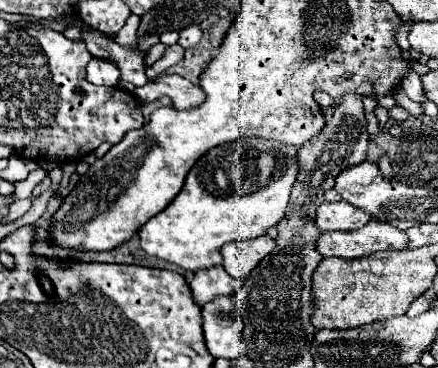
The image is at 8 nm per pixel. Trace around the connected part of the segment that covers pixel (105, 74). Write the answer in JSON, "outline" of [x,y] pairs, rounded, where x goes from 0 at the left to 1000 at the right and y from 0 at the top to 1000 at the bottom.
{"outline":[[[210,160],[196,182],[196,209],[210,231],[237,231],[237,236],[260,236],[274,220],[269,182],[251,166],[233,160]]]}

